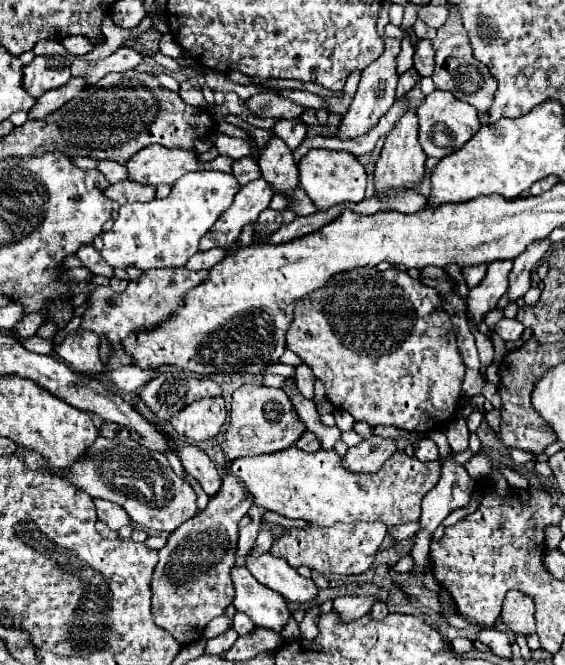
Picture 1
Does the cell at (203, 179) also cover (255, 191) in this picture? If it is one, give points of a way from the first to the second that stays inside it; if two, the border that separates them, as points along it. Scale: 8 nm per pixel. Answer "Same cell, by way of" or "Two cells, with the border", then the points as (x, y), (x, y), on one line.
Two cells, with the border (199, 251), (201, 239), (212, 228), (214, 222), (217, 222), (217, 219), (226, 210), (230, 209), (241, 186)

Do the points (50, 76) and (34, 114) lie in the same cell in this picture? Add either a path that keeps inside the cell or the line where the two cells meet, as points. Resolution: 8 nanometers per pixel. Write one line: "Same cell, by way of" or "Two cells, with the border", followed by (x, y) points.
Two cells, with the border (36, 99), (48, 90), (63, 86), (72, 77)

